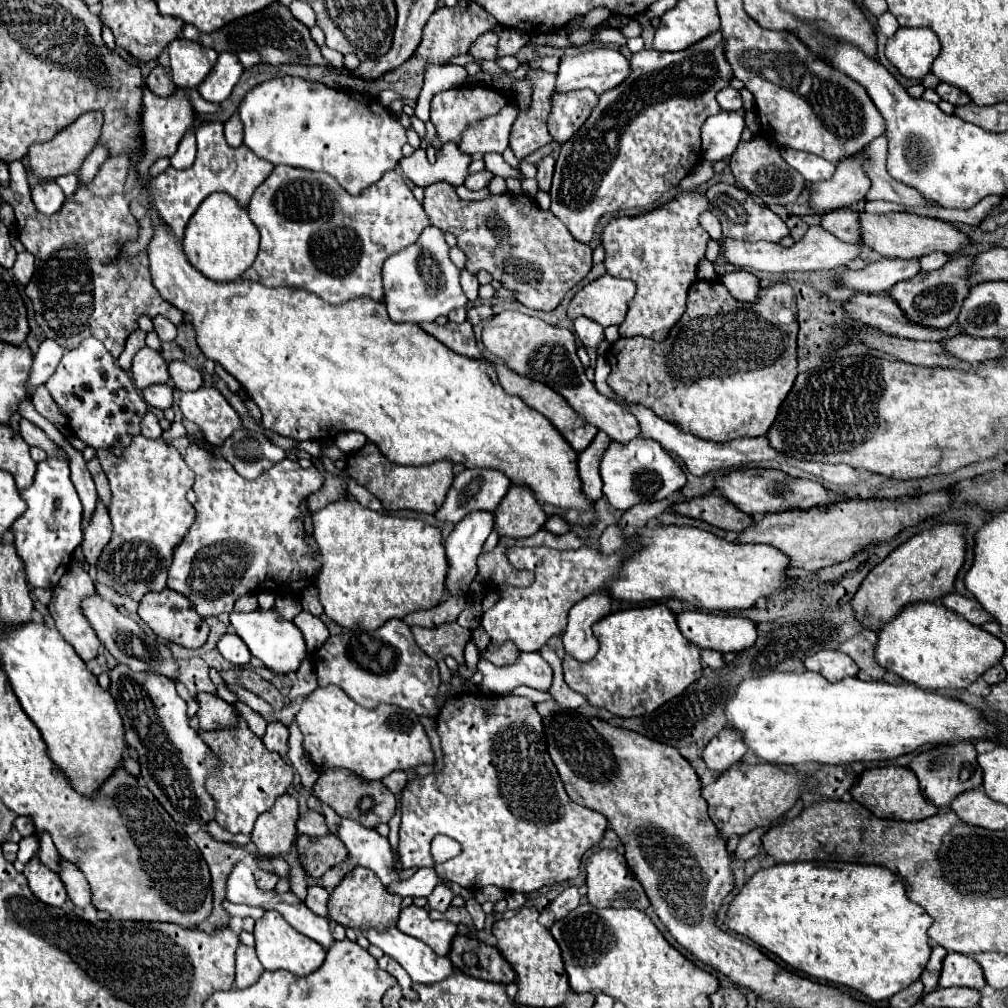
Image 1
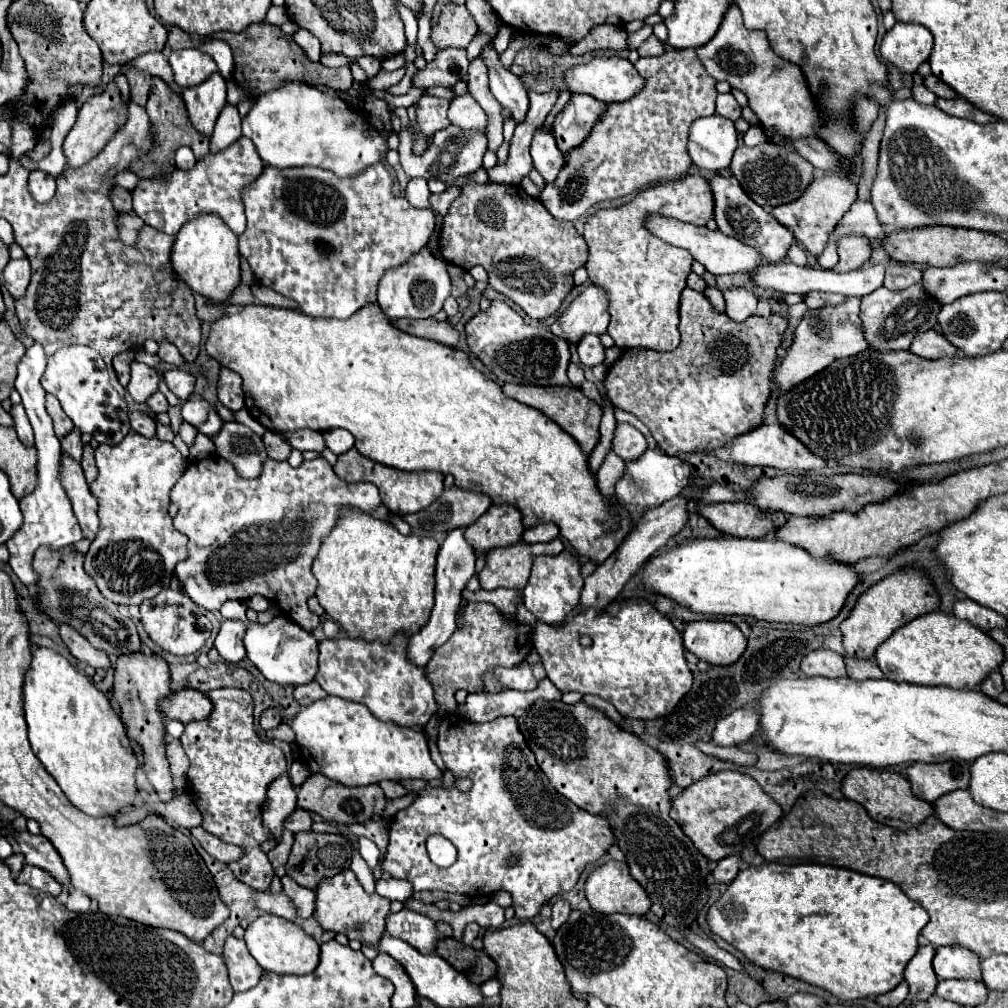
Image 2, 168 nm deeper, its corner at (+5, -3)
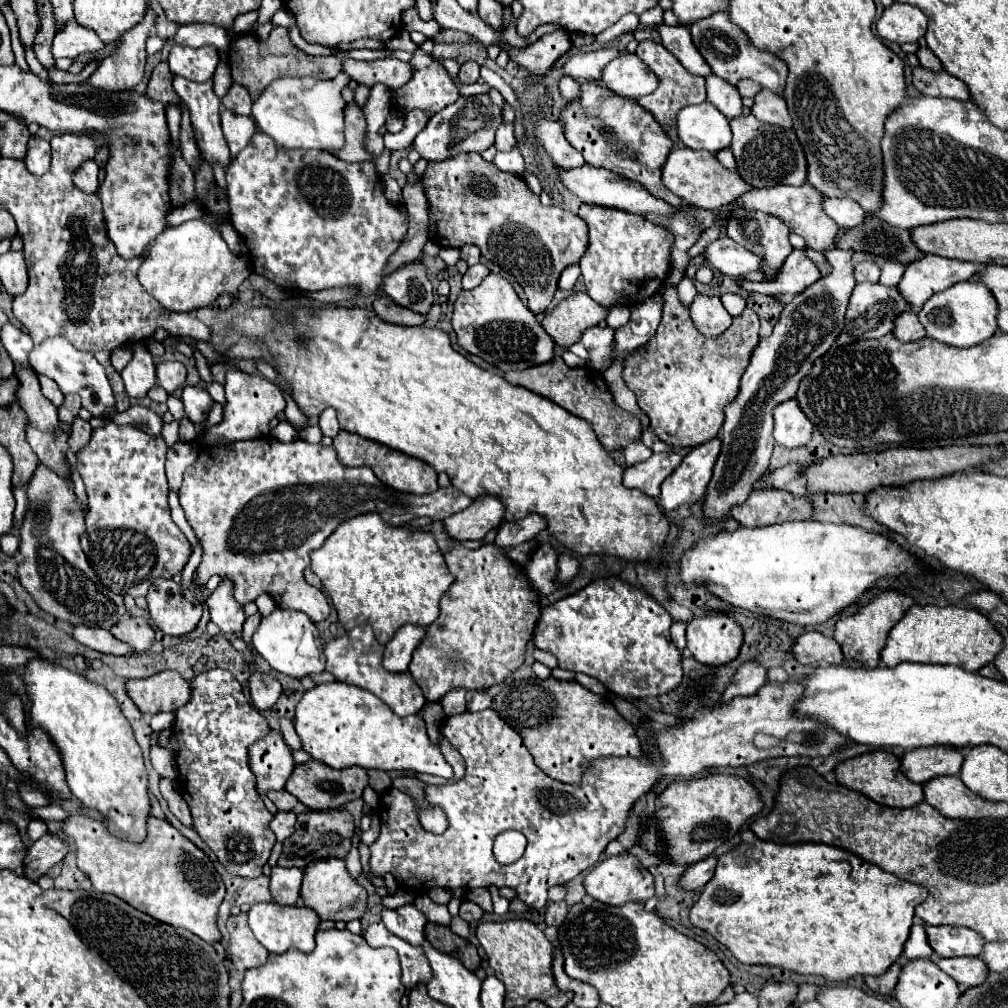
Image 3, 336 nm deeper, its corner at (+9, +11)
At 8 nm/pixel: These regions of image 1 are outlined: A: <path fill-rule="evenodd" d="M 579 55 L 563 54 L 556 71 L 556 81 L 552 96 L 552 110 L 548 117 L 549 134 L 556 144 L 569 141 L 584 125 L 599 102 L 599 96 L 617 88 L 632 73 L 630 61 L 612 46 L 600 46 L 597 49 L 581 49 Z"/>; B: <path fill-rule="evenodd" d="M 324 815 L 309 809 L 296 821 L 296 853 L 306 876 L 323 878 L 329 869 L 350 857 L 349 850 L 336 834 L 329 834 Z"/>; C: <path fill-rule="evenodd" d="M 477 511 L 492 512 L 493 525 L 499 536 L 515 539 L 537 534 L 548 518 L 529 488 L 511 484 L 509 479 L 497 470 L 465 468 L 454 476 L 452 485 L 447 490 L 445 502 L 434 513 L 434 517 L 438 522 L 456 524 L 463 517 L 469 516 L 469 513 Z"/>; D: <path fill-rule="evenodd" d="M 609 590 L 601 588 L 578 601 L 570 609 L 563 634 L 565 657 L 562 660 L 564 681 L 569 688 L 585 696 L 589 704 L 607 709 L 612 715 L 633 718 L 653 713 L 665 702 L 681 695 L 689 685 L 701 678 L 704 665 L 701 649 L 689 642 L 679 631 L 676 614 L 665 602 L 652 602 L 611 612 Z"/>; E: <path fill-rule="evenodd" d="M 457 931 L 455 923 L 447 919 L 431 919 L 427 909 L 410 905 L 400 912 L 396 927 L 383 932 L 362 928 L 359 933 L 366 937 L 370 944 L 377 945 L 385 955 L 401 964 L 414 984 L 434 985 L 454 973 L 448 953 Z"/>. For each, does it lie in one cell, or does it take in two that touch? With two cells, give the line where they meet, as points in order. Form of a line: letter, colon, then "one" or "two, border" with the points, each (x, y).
A: two, border (554, 92), (559, 93), (588, 88), (598, 96)
B: two, border (328, 834), (321, 836), (298, 835)
C: two, border (512, 484), (498, 505), (491, 511)
D: two, border (611, 612), (591, 626), (598, 643), (598, 649), (591, 658), (583, 661), (566, 654)
E: two, border (396, 925), (403, 932), (422, 940), (438, 954), (447, 956)

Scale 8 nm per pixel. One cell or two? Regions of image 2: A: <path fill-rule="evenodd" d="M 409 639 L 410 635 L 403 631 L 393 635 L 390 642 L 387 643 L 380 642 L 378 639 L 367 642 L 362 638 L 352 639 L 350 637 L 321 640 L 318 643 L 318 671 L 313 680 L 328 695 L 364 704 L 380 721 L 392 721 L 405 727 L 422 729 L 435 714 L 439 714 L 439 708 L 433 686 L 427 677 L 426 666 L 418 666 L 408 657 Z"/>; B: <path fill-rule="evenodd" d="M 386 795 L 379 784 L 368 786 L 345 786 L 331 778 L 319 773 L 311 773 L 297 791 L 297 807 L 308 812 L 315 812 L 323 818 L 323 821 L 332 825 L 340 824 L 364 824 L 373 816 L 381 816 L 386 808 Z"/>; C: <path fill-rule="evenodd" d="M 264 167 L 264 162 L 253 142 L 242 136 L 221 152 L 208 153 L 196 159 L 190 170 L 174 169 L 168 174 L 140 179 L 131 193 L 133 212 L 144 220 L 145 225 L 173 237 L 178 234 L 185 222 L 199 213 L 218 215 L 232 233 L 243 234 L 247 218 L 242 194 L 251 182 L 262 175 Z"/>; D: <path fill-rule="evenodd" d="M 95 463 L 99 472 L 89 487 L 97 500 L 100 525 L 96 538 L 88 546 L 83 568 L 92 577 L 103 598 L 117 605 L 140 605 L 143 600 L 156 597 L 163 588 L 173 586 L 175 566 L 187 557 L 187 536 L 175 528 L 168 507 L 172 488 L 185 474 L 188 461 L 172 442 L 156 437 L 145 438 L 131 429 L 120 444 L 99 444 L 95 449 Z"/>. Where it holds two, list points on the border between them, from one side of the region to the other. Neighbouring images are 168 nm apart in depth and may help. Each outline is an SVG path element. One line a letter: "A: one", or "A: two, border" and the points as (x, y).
A: one
B: one
C: one
D: one

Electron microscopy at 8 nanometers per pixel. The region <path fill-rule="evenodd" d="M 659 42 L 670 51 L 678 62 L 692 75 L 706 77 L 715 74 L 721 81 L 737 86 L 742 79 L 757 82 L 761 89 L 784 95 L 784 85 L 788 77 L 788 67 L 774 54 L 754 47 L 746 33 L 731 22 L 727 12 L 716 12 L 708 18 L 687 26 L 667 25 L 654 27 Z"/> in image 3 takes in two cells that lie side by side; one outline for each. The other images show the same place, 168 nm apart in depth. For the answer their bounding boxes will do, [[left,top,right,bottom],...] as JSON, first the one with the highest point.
[[688,12,788,95],[654,23,712,77]]

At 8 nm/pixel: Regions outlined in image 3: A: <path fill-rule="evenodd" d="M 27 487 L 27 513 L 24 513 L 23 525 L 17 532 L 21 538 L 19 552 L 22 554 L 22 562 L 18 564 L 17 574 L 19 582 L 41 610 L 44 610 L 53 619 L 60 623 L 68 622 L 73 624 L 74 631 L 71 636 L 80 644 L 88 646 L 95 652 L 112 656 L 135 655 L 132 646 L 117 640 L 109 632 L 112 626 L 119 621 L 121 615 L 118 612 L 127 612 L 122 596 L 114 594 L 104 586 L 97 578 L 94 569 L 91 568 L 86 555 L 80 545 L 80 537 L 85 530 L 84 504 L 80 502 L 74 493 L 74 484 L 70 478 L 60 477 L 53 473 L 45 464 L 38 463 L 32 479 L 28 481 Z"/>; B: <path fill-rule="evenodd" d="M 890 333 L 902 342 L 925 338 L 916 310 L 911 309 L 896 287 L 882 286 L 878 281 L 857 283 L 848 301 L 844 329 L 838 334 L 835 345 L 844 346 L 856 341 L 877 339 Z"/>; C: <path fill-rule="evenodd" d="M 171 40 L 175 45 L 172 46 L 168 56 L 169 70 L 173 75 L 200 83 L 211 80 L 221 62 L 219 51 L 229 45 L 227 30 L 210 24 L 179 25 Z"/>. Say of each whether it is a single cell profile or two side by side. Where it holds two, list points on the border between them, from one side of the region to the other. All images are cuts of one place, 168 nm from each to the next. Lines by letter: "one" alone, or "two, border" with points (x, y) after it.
A: two, border (74, 627), (76, 625), (88, 625), (103, 627), (108, 631)
B: two, border (910, 309), (904, 310), (894, 319), (891, 332)
C: two, border (175, 45), (177, 43), (199, 47), (210, 44), (219, 50)

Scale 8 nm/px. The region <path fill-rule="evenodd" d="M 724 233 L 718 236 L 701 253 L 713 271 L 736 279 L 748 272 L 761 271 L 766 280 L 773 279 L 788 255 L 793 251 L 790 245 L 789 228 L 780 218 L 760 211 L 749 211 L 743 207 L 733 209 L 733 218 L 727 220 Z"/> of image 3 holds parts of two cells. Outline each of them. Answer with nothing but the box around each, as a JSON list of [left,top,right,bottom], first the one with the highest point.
[[724,207,793,280],[701,232,763,279]]

